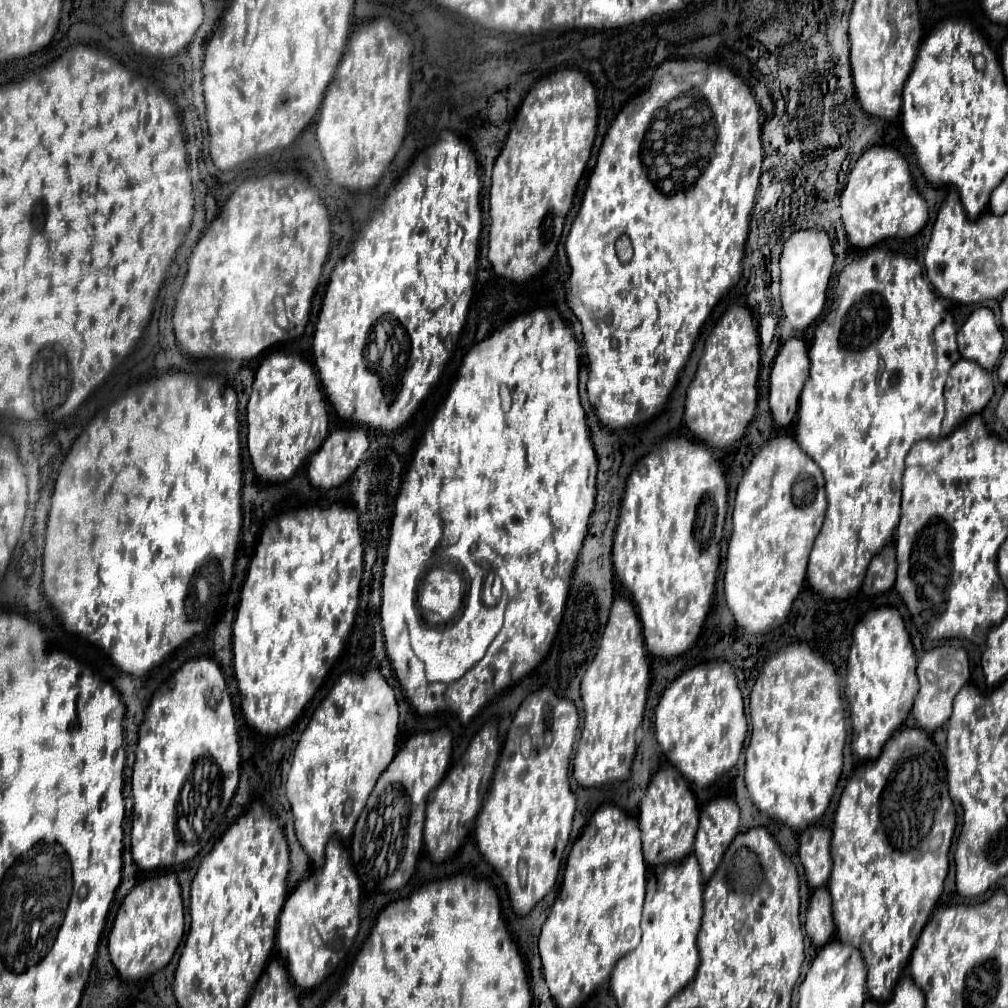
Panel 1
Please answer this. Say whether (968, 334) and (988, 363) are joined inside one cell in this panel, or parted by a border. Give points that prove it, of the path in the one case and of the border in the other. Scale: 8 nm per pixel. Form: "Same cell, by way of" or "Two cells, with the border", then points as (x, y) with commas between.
Same cell, by way of (977, 346)

